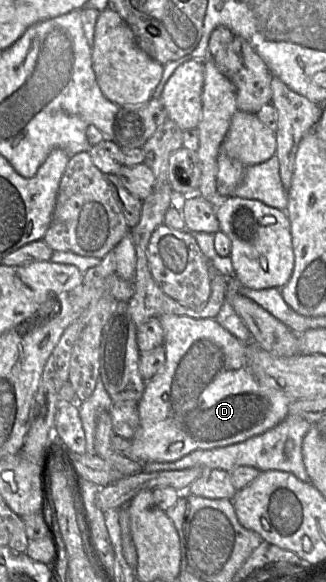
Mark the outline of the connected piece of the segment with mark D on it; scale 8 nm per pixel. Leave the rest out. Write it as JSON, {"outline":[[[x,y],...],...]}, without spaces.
{"outline":[[[164,314],[159,317],[159,321],[164,330],[164,348],[165,364],[162,370],[152,379],[145,383],[145,390],[138,401],[139,427],[131,439],[132,455],[138,461],[145,463],[155,462],[172,462],[181,459],[189,453],[198,449],[212,449],[235,444],[244,441],[252,436],[262,434],[280,424],[288,416],[288,408],[291,400],[282,391],[260,384],[248,370],[246,365],[246,345],[224,329],[215,319],[211,318],[191,318],[187,316],[178,316]]]}

